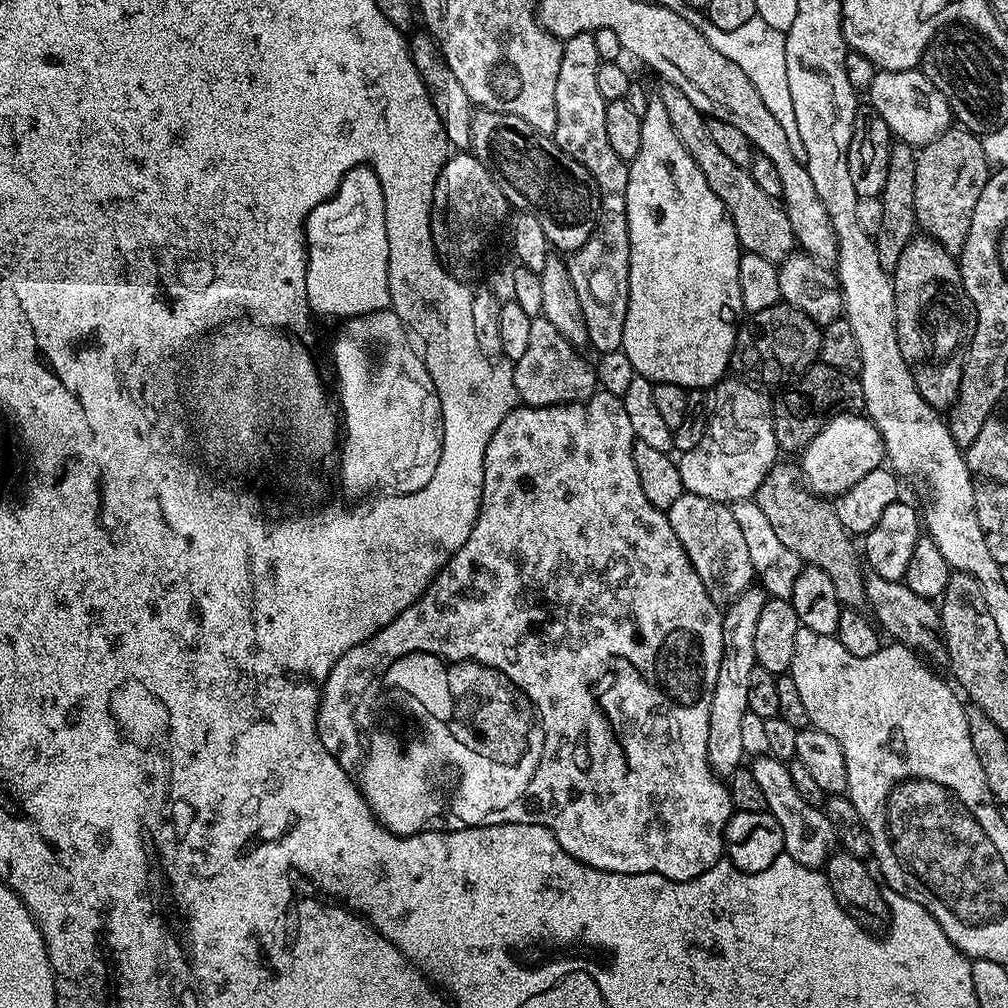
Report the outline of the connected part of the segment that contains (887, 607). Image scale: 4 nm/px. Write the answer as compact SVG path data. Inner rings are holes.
M871 571L865 575L864 589L866 590L864 602L869 609L872 607L873 613L871 612L871 615L874 617L875 623L887 635L889 632L895 643L906 645L913 652L927 658L929 661L947 661L948 651L944 649L940 613L933 601L914 594L914 590L905 588L901 581L887 580Z

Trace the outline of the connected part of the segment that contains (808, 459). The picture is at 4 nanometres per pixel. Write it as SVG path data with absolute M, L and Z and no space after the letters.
M864 414L833 416L828 425L802 449L800 458L798 467L807 491L821 498L841 496L854 486L854 482L866 478L870 470L881 467L886 460L880 432Z

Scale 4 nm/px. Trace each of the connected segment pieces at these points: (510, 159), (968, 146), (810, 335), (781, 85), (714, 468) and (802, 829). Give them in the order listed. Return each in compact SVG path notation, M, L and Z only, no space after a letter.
M477 111L473 115L470 132L471 151L483 164L487 164L509 205L516 206L520 200L521 209L535 214L549 245L557 253L574 253L588 241L596 229L597 220L600 219L600 191L590 170L586 170L582 162L570 158L570 154L562 151L551 135L539 132L530 122L517 116L507 116L505 112Z
M960 126L943 132L916 154L914 208L917 227L952 255L959 255L973 220L974 206L988 181L990 165L983 139Z
M781 302L766 310L753 312L736 329L731 371L756 386L783 385L789 378L817 363L821 331L821 325L815 324L809 316L802 314L802 310L791 304Z
M685 9L683 15L706 38L706 42L717 50L718 54L725 55L750 78L762 102L765 102L766 108L774 114L774 118L777 118L782 130L785 131L794 156L804 160L805 146L802 145L802 138L799 137L794 102L791 101L790 86L787 81L785 33L767 25L759 16L755 16L743 26L738 26L734 31L724 31L719 30L718 26L710 22L699 9Z
M725 378L716 385L714 399L710 404L708 429L702 442L698 442L694 450L683 453L678 460L685 492L698 494L702 498L718 500L729 506L738 500L751 500L755 497L758 486L778 460L776 435L772 421L772 400L764 392L767 391L740 378Z
M767 754L757 756L750 767L754 778L758 778L758 786L762 786L762 794L766 794L767 811L778 818L778 826L782 826L784 835L784 852L794 862L807 868L823 869L824 863L837 847L834 826L830 826L830 818L817 805L806 802L802 794L798 794L798 786L794 786L788 764L775 760Z

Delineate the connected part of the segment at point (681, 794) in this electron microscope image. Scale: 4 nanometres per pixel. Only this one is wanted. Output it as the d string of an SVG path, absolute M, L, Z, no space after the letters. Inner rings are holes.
M603 390L596 391L589 400L583 402L552 404L544 408L517 406L510 414L506 414L486 446L482 498L470 538L466 538L466 542L448 559L439 574L432 577L427 590L409 608L402 610L402 614L398 614L398 618L394 618L381 632L375 632L366 642L346 650L346 654L334 662L334 670L330 670L320 690L316 733L329 757L349 764L354 775L356 768L360 768L360 760L364 760L364 748L360 748L360 736L356 736L356 720L352 720L352 708L356 708L356 700L367 701L364 712L368 712L368 728L372 728L372 732L376 732L383 708L401 704L406 711L412 712L413 718L424 731L424 744L428 747L425 762L432 764L437 760L444 764L449 760L460 775L455 788L462 790L468 798L468 788L474 788L474 752L478 752L478 756L494 758L494 740L500 736L504 738L506 732L510 740L520 740L522 720L514 708L540 708L545 728L548 729L547 759L541 765L536 780L533 780L528 796L514 798L512 809L505 817L500 813L500 808L490 808L490 802L486 802L486 806L478 806L482 798L488 800L488 794L480 794L480 800L474 796L474 802L468 804L468 818L480 816L484 818L484 826L488 827L503 820L507 824L546 826L554 838L558 838L566 854L598 870L618 874L653 872L671 880L693 880L713 868L725 855L724 827L734 811L727 783L712 771L706 754L706 738L710 734L710 706L724 649L724 621L721 609L710 598L706 586L702 586L702 578L698 578L682 542L678 542L678 534L674 534L670 526L667 511L655 508L646 494L642 494L642 482L638 482L638 470L634 470L632 453L636 441L623 399ZM384 664L404 664L408 672L393 670L379 680L368 680L368 676L372 676L372 672L380 672ZM416 664L428 668L428 672L412 672ZM527 693L536 704L530 704L530 700L526 702L526 698L522 698Z

